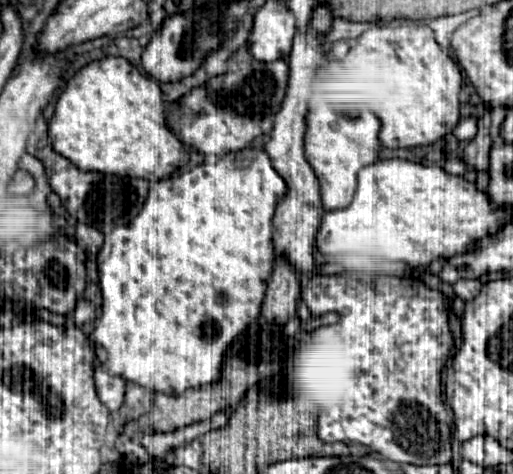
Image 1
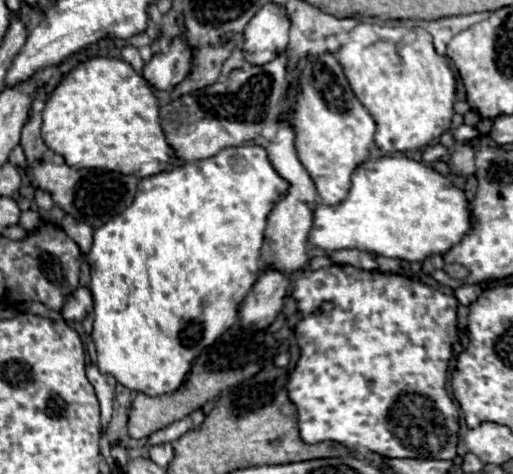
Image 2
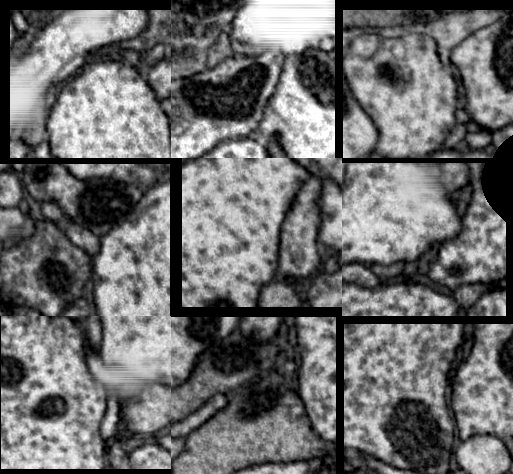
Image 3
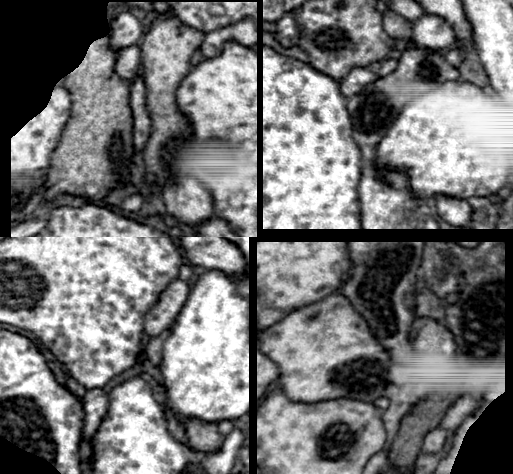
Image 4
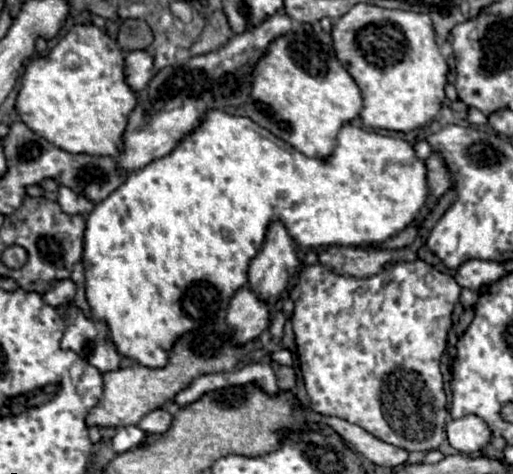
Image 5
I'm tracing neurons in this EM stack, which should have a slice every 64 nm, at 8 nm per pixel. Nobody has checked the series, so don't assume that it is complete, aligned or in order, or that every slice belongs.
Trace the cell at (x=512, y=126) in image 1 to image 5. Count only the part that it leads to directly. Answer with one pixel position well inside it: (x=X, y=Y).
(x=503, y=120)

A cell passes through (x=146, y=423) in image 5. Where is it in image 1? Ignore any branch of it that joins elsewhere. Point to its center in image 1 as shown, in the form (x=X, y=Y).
(x=193, y=456)

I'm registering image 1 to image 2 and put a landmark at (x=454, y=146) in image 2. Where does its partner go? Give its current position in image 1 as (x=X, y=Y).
(x=460, y=144)

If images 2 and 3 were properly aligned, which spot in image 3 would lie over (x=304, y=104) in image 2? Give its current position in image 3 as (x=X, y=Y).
(x=299, y=103)

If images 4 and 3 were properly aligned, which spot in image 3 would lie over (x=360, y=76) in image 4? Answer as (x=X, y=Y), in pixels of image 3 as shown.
(x=74, y=231)

